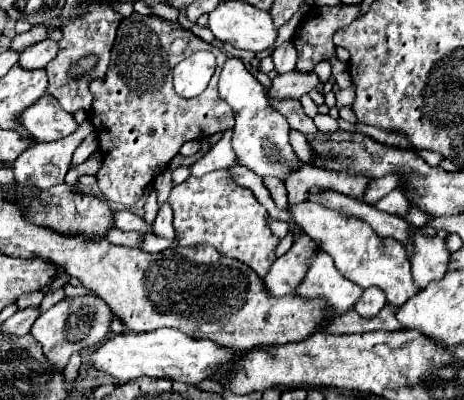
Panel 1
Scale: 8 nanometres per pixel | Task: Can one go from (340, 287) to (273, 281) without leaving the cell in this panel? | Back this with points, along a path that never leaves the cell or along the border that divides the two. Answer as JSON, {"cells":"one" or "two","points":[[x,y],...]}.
{"cells":"two","points":[[295,294],[303,279],[305,279],[312,260],[320,250]]}

